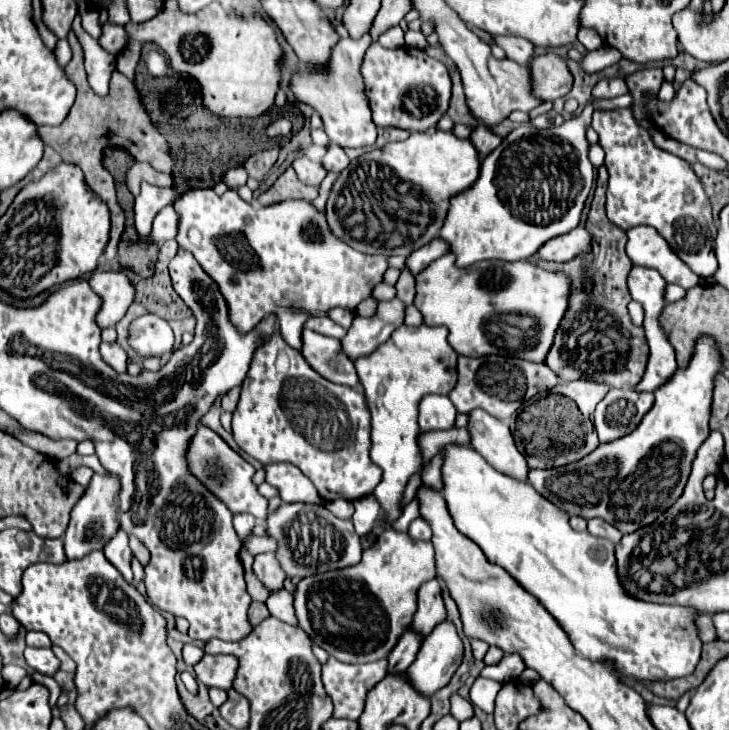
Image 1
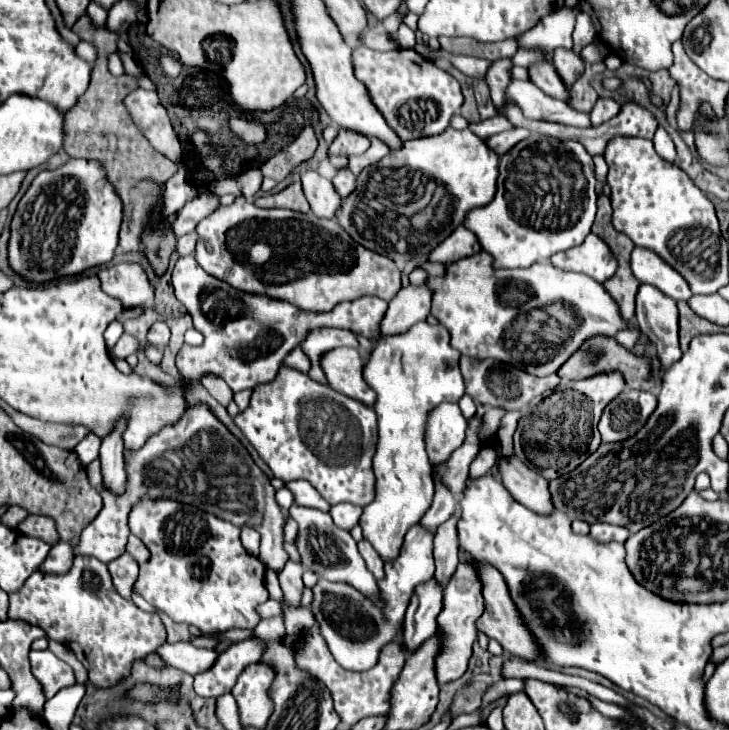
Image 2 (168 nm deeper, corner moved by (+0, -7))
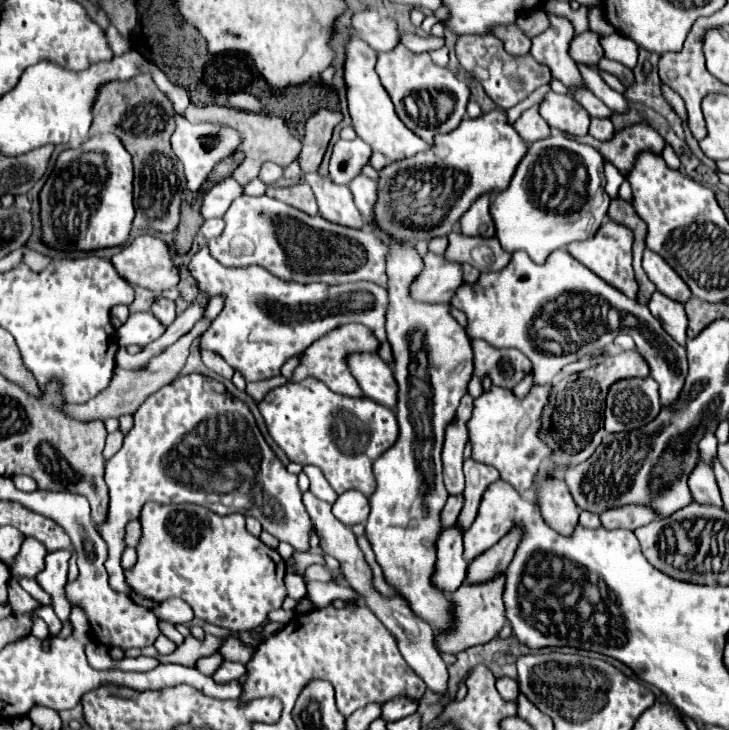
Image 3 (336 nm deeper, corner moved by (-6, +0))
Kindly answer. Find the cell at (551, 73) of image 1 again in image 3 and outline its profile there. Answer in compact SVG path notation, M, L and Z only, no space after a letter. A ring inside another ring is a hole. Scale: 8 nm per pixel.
M590 30L584 32L584 34L576 34L572 38L572 42L570 42L570 48L568 48L570 58L574 62L578 62L578 64L586 64L586 66L596 68L598 62L600 62L600 58L604 56L598 38L600 36L594 34L594 32L590 32Z

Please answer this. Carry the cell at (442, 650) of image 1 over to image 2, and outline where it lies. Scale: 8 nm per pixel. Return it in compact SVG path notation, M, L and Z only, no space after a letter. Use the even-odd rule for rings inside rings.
M460 561L456 573L450 577L444 589L444 609L438 615L438 629L444 631L444 647L436 657L436 677L438 683L450 683L460 679L460 675L468 667L468 659L472 655L472 643L476 641L476 621L484 611L484 597L482 597L482 581L478 579L478 569L474 561Z

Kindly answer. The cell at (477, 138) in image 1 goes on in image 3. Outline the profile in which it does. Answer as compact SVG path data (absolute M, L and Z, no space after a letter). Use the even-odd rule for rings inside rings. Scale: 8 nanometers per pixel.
M532 106L530 110L526 110L516 122L514 122L514 130L520 134L520 138L526 142L532 140L542 140L550 134L550 126L546 124L546 120L538 114L538 106Z

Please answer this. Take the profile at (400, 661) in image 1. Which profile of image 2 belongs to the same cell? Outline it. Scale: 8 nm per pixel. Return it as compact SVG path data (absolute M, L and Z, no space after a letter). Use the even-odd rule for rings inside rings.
M434 577L426 583L420 583L414 589L402 625L404 629L402 645L408 651L418 649L430 635L436 633L438 629L436 617L442 611L442 595L444 595L444 585Z

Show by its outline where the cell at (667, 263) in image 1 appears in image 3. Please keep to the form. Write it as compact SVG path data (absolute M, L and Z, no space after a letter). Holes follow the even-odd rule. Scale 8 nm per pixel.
M644 250L644 256L642 256L642 268L644 272L648 274L648 278L654 282L654 286L666 294L668 298L672 300L678 300L678 302L686 302L690 298L690 288L688 284L664 262L662 256L658 256L656 252L652 250Z

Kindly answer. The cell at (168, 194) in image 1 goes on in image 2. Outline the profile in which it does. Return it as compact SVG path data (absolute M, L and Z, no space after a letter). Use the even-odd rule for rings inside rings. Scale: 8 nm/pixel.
M178 163L178 171L174 177L168 179L166 191L164 191L164 211L162 215L174 215L178 213L188 199L194 197L194 189L190 189L188 171L182 163Z

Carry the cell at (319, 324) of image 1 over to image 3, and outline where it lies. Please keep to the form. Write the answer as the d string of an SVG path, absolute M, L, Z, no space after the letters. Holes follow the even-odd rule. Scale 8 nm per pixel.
M344 324L340 328L334 328L332 332L328 332L326 336L322 336L320 340L316 340L310 348L304 350L302 356L302 364L296 368L296 372L292 374L290 380L304 380L308 376L314 376L318 380L322 380L332 392L338 394L346 394L346 396L362 396L360 386L356 386L356 380L352 378L352 374L348 372L348 366L344 364L348 352L376 352L378 348L378 340L376 336L372 336L372 332L368 328L364 328L362 324Z

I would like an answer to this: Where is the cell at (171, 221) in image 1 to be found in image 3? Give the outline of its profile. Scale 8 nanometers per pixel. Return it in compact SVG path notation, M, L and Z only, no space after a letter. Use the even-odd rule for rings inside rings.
M224 178L220 182L216 182L202 200L202 218L222 218L226 214L226 210L230 208L230 204L242 194L242 186L236 184L236 180L232 178Z

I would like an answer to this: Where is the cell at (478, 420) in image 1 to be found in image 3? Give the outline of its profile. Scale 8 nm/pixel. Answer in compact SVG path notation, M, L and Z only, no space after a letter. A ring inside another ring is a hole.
M536 474L532 492L534 502L540 508L540 514L546 520L546 524L562 536L570 536L578 522L578 508L564 480L552 474Z

